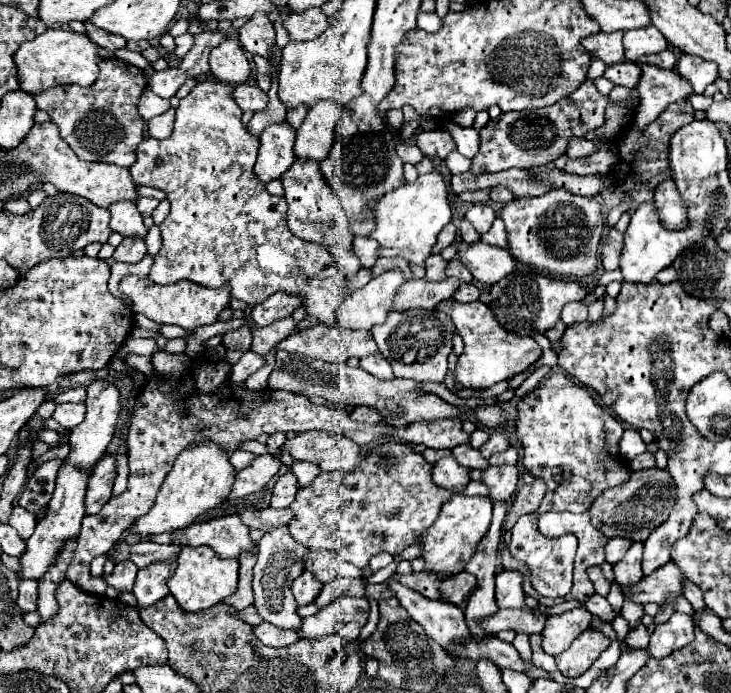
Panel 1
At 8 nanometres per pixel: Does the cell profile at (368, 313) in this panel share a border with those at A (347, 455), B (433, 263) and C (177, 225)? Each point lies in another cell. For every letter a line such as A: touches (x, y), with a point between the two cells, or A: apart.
A: apart
B: apart
C: touches (334, 316)

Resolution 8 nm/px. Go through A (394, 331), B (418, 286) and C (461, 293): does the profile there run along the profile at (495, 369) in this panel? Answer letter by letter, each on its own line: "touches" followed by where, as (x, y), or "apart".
A: touches (449, 318)
B: touches (442, 300)
C: touches (464, 302)

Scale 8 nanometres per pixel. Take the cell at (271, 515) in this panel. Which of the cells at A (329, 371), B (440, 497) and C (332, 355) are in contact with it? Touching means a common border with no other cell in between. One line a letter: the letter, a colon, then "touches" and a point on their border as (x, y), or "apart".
A: apart
B: touches (293, 515)
C: apart

